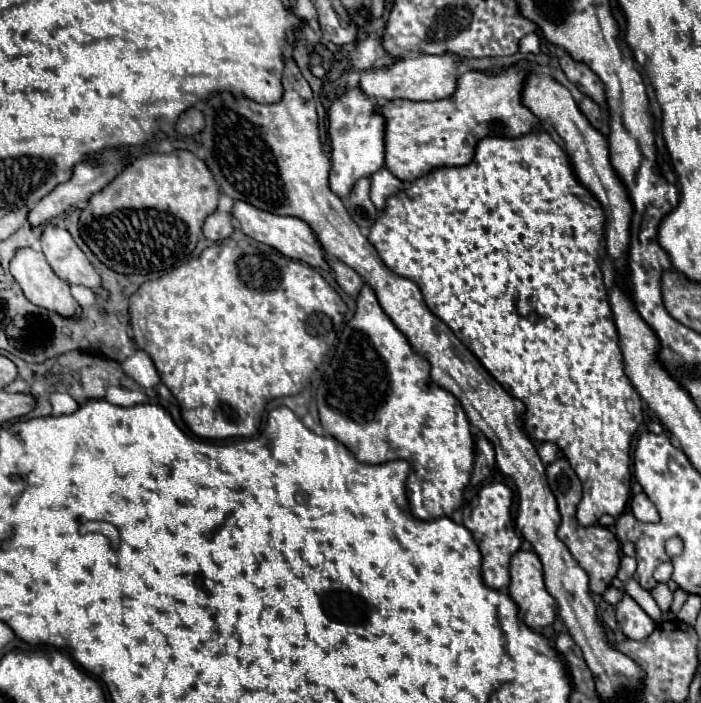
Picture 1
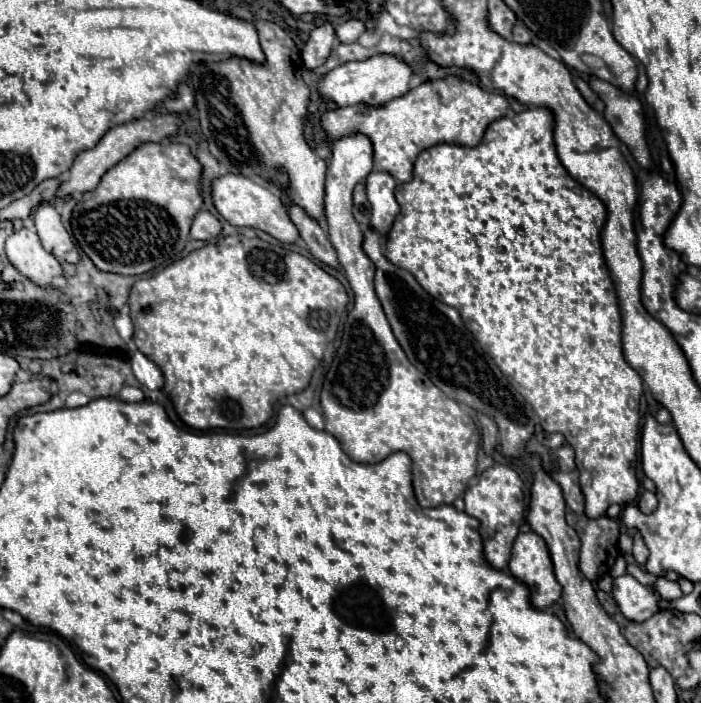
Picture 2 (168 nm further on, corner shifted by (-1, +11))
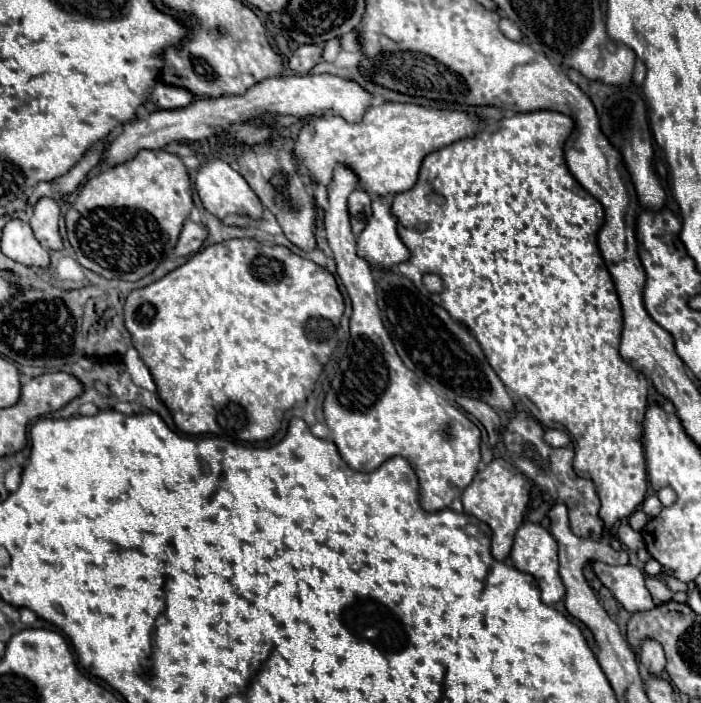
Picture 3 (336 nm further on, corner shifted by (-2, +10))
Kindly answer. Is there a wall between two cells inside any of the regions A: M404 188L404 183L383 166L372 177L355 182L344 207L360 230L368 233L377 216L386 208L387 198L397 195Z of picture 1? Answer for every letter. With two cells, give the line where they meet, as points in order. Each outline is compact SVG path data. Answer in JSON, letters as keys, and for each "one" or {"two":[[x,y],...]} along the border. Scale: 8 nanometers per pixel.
{"A":{"two":[[370,178],[369,198],[372,204],[380,211]]}}

